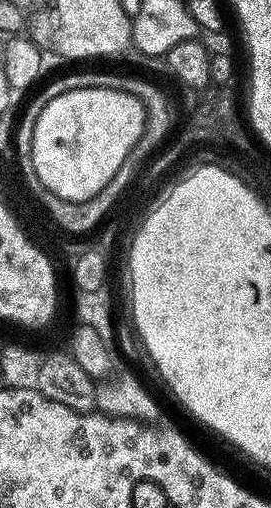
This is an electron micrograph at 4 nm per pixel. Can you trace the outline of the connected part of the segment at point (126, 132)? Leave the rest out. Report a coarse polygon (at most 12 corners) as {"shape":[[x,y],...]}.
{"shape":[[91,87],[37,118],[44,191],[89,201],[146,124],[140,100]]}

